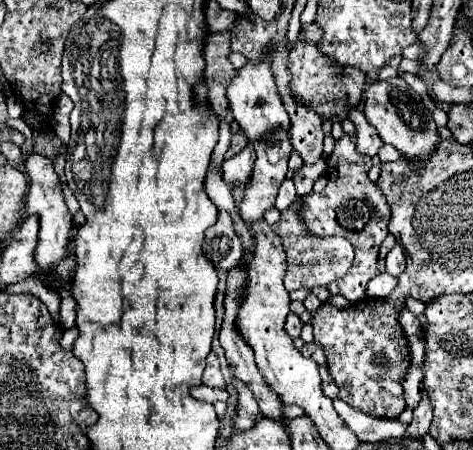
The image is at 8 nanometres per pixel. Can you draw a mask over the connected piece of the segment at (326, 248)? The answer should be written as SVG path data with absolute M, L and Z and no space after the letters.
M301 199L295 201L295 205L291 205L289 209L281 211L281 219L273 225L273 231L281 237L283 249L287 253L287 273L285 273L287 291L295 291L301 287L325 287L341 279L353 263L351 243L347 243L343 237L325 237L325 239L311 237L299 217L299 211Z

